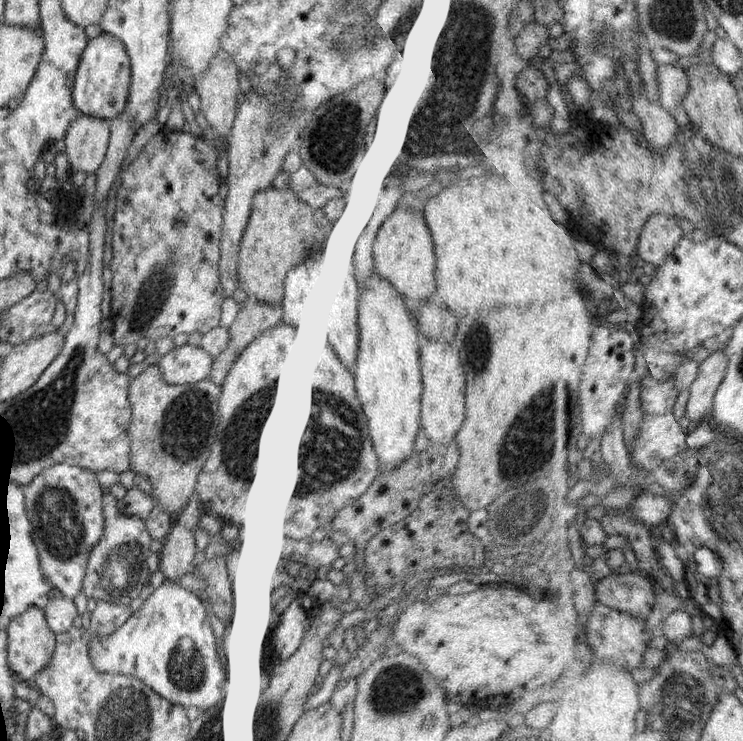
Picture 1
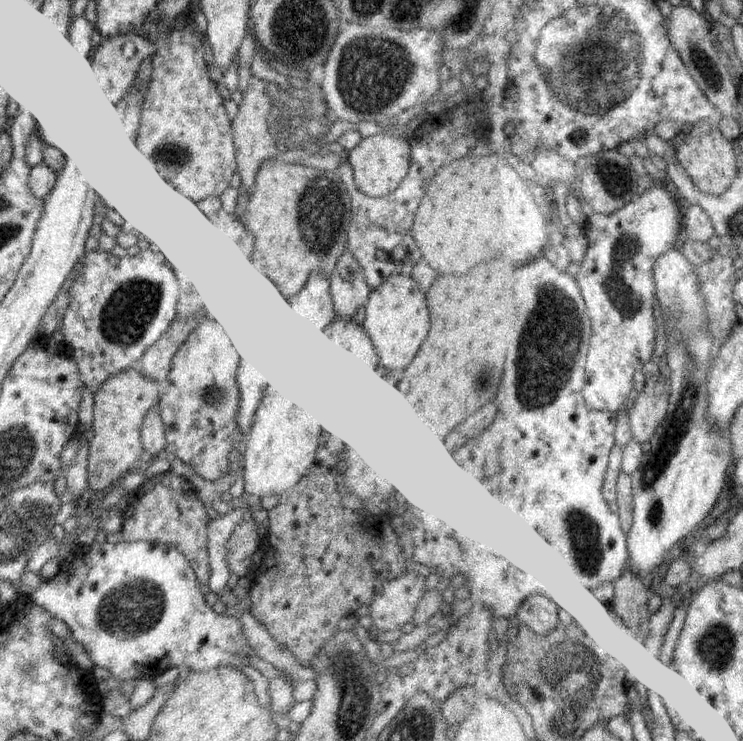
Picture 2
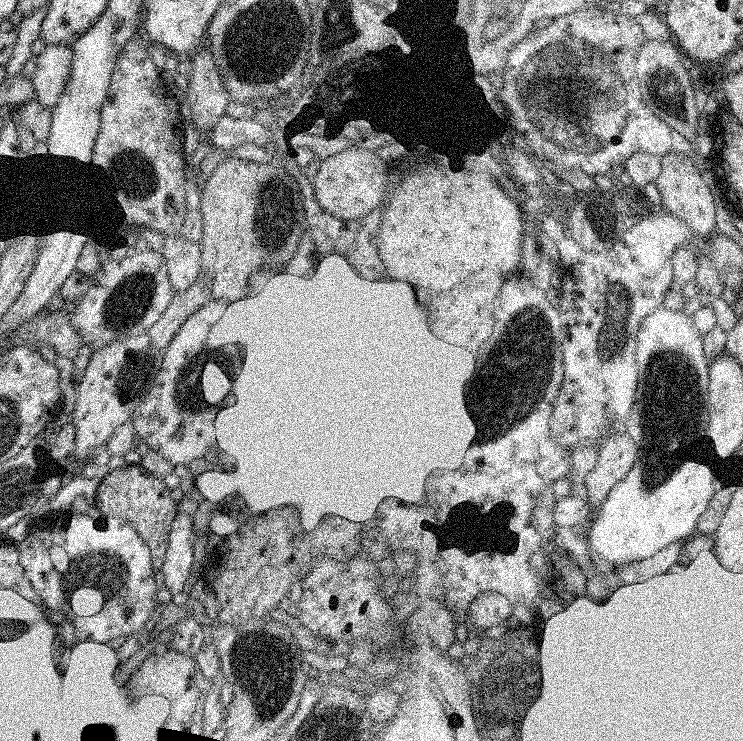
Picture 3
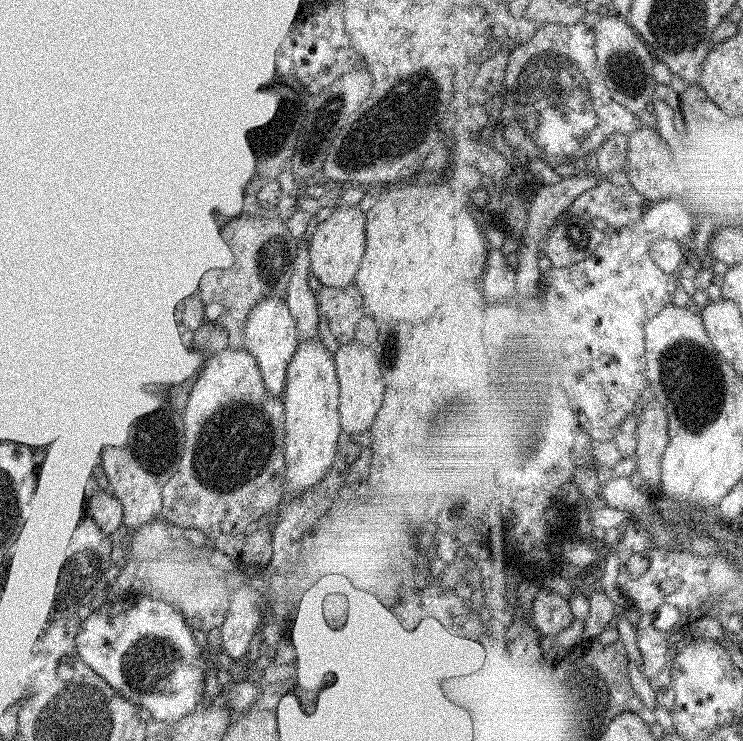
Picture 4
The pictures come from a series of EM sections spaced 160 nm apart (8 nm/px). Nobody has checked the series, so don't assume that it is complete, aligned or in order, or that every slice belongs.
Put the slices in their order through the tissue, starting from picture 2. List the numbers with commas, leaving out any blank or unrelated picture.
2, 3, 4, 1

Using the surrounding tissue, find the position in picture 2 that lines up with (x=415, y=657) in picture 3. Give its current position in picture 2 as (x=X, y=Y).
(x=473, y=641)

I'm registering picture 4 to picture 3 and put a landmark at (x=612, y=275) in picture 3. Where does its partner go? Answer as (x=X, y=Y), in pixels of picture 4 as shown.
(x=591, y=286)

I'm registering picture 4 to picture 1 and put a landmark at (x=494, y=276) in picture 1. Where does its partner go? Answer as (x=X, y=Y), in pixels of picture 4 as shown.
(x=406, y=267)

